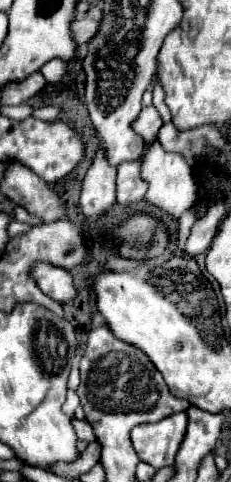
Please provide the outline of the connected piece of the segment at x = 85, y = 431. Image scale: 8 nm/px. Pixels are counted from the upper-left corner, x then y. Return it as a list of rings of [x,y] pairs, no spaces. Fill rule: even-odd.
[[[74,420],[74,430],[78,434],[78,440],[86,440],[86,442],[96,440],[94,430],[92,430],[92,426],[86,420]]]

